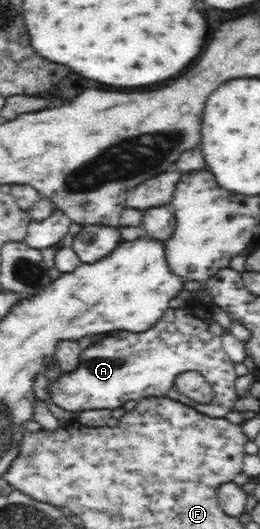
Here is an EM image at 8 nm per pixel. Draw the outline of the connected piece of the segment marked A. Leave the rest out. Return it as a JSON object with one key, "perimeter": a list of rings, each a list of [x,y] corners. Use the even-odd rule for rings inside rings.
{"perimeter":[[[205,306],[198,309],[169,308],[165,315],[147,331],[133,333],[125,330],[116,331],[98,338],[95,345],[82,350],[79,363],[73,371],[61,372],[57,381],[50,381],[48,390],[51,401],[63,409],[74,412],[96,409],[117,409],[127,401],[140,401],[143,397],[168,397],[183,403],[212,418],[225,418],[229,411],[234,411],[235,401],[240,394],[235,390],[235,362],[227,355],[222,346],[225,329],[211,316]],[[184,371],[199,372],[213,388],[213,399],[209,403],[197,403],[194,399],[174,390],[176,375]]]}

